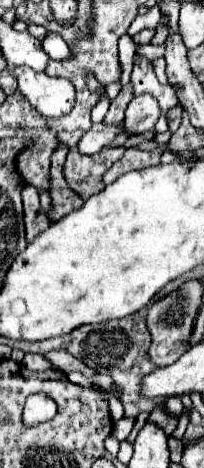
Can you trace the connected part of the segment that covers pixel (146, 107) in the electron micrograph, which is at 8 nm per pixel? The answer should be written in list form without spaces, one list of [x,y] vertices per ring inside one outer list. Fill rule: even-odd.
[[[141,94],[129,102],[129,106],[125,110],[123,128],[129,134],[147,132],[147,130],[155,128],[155,122],[159,116],[161,116],[161,110],[159,110],[157,100],[151,94]]]

